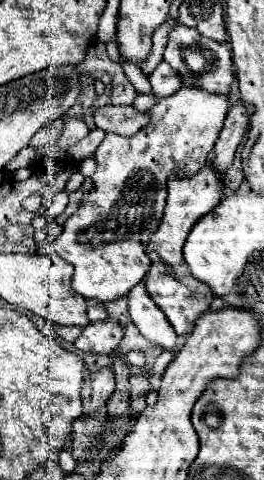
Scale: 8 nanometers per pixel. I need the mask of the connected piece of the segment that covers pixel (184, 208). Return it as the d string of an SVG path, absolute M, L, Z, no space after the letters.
M203 166L197 174L179 176L175 174L167 182L167 206L161 218L161 226L153 234L153 238L147 244L147 254L151 258L151 268L145 276L147 292L151 294L153 302L165 312L169 324L179 336L185 336L193 330L195 320L209 310L213 294L209 286L203 282L191 278L191 272L183 260L183 244L193 228L193 224L211 212L223 198L223 174L217 174L213 166Z

